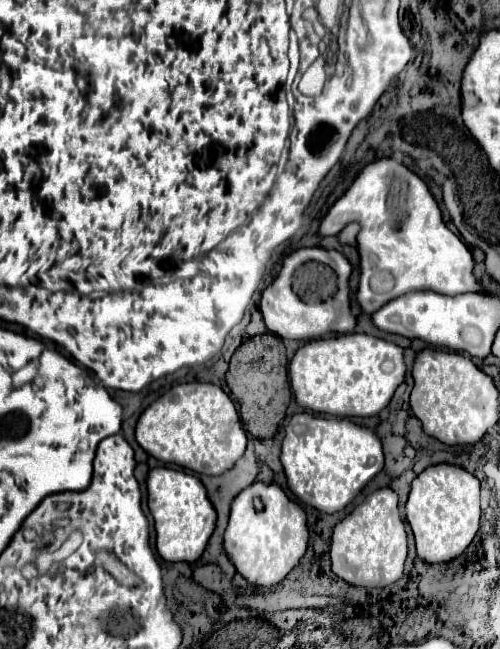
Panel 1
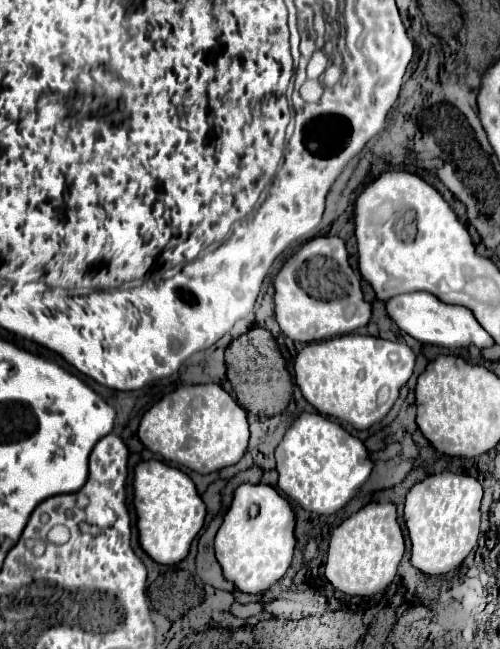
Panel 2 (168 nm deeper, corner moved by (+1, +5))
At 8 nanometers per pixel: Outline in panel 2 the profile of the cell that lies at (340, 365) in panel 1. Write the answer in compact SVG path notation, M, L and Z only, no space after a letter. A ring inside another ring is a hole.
M344 334L306 344L294 362L294 382L306 402L318 412L346 420L354 428L364 430L388 414L400 388L412 376L414 360L416 356L408 344L368 334Z

